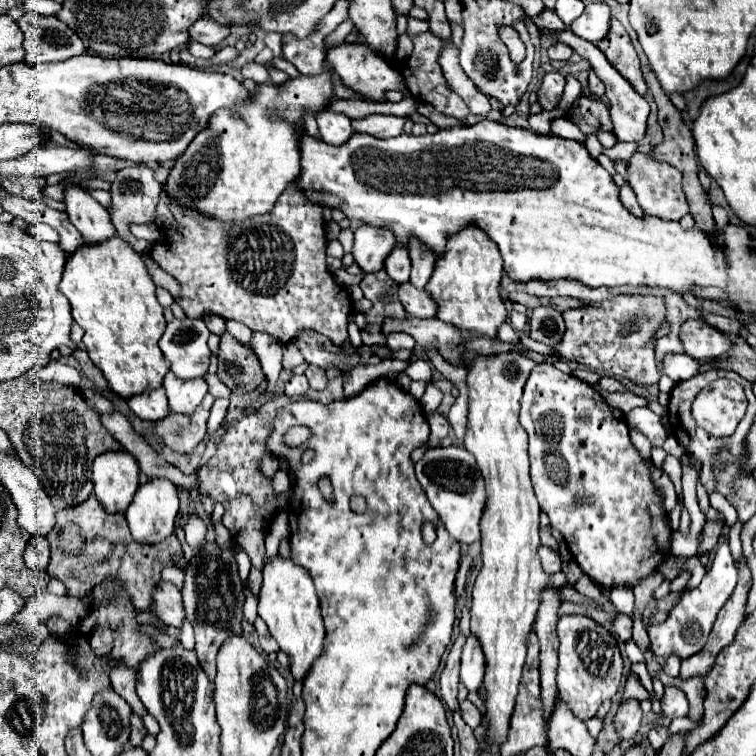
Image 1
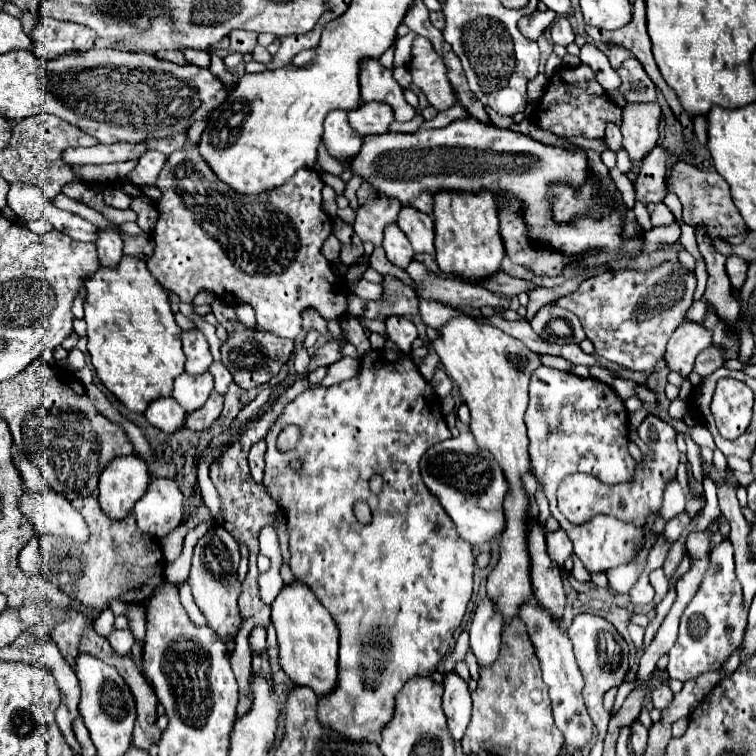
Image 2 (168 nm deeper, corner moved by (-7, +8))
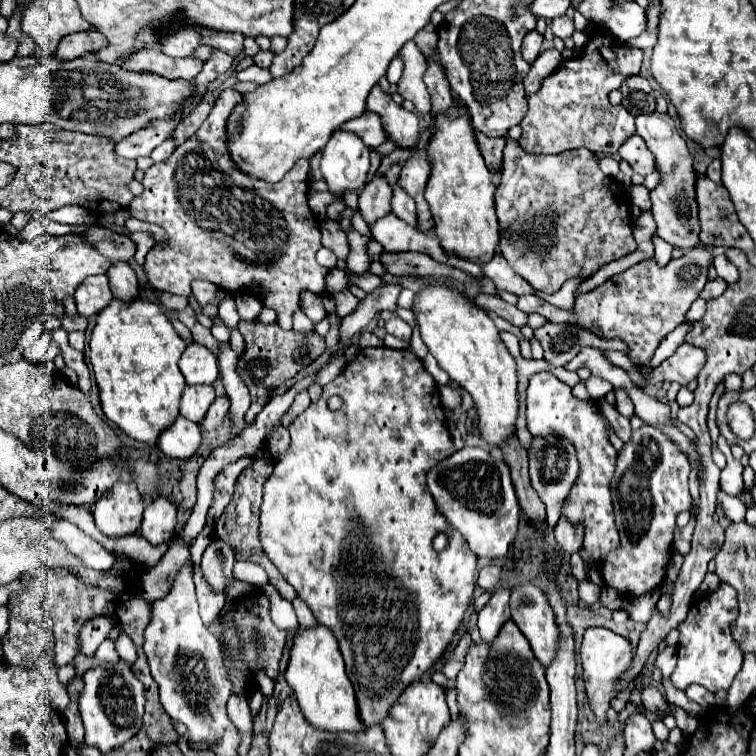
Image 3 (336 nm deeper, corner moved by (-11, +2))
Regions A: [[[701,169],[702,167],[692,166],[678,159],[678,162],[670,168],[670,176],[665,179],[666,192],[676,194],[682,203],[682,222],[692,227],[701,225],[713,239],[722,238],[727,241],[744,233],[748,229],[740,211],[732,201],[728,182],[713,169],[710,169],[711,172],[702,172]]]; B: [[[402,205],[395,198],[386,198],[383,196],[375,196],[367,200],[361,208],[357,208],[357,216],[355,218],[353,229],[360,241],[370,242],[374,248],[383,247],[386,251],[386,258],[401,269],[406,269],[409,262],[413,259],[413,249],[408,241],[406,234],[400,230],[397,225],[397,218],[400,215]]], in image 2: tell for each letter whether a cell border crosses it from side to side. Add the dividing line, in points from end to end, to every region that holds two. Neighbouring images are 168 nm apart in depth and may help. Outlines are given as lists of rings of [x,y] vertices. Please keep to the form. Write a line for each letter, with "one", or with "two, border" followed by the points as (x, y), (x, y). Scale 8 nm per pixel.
A: one
B: two, border (396, 223), (388, 225), (383, 230), (382, 246)

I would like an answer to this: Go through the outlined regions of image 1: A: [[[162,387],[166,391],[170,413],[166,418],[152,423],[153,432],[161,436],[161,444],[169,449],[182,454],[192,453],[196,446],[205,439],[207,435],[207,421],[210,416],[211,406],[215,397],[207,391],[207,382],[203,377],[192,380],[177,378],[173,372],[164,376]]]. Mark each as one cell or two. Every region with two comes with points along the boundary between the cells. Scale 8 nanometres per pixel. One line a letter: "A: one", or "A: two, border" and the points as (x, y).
A: two, border (208, 393), (191, 413), (170, 412)

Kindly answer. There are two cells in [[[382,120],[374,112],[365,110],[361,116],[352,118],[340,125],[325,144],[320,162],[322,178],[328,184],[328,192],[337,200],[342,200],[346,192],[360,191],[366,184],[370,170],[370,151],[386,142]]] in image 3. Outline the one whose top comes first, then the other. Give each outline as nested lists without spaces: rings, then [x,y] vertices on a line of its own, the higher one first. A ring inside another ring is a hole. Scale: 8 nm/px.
[[[365,110],[361,116],[344,122],[340,125],[340,130],[356,134],[369,149],[377,148],[387,140],[380,116],[368,110]]]
[[[336,130],[325,144],[320,162],[328,192],[342,200],[346,192],[360,191],[370,170],[369,147],[356,134]]]

